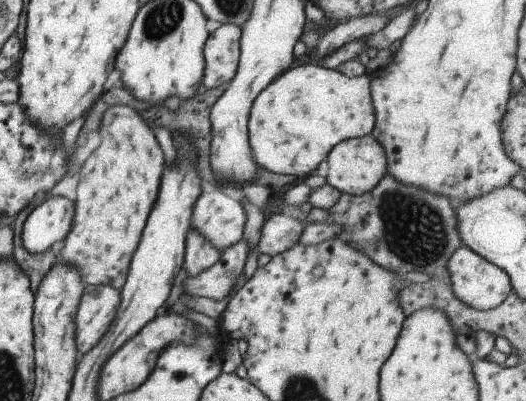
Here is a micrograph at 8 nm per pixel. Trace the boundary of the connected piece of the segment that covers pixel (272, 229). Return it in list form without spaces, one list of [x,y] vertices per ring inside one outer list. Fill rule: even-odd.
[[[283,212],[269,216],[262,225],[256,246],[247,252],[244,266],[242,266],[244,281],[248,280],[254,273],[256,258],[260,254],[266,254],[270,257],[282,254],[286,249],[298,243],[298,237],[302,230],[298,220],[286,216]]]

